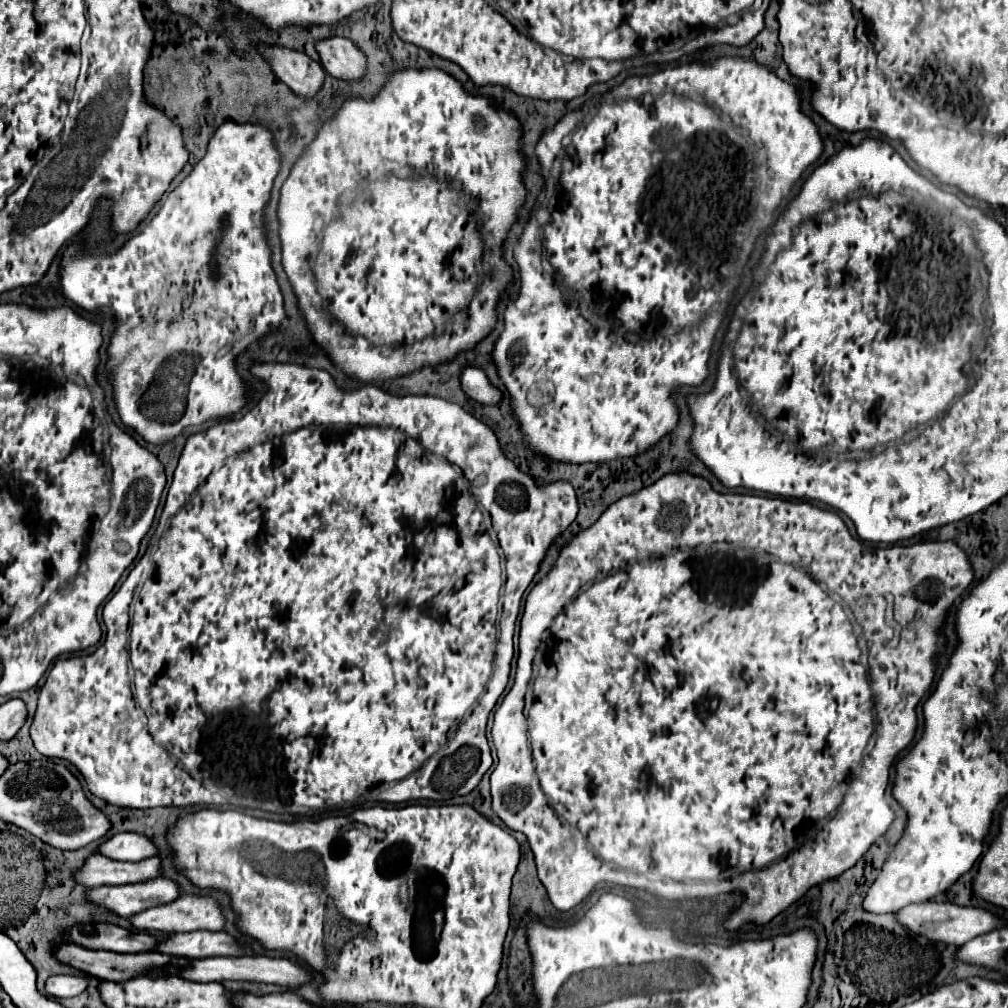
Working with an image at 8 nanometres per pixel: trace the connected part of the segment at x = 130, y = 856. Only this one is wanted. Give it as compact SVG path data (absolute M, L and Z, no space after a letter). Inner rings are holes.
M121 832L115 834L113 838L109 838L107 842L103 842L97 848L99 854L103 854L105 858L111 860L143 860L143 858L151 858L157 854L155 844L143 836L143 834L135 834L135 832Z

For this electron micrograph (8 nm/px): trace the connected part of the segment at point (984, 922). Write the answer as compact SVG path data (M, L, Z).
M925 902L925 904L909 904L901 912L897 912L899 922L909 928L913 934L923 934L937 942L949 942L955 946L963 946L969 942L969 938L975 938L979 934L987 934L989 930L1003 928L1007 922L983 908L975 906L959 906L951 902Z

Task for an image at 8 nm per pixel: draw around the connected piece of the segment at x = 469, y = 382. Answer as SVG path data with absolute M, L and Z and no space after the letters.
M467 366L461 374L461 386L463 386L463 392L473 398L475 402L479 404L499 404L503 394L487 380L485 372L479 370L479 368L473 368L473 366Z

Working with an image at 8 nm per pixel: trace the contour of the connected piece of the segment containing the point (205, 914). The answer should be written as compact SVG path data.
M181 896L165 906L143 910L129 918L137 930L157 930L165 934L195 932L195 930L221 930L223 914L211 896Z

